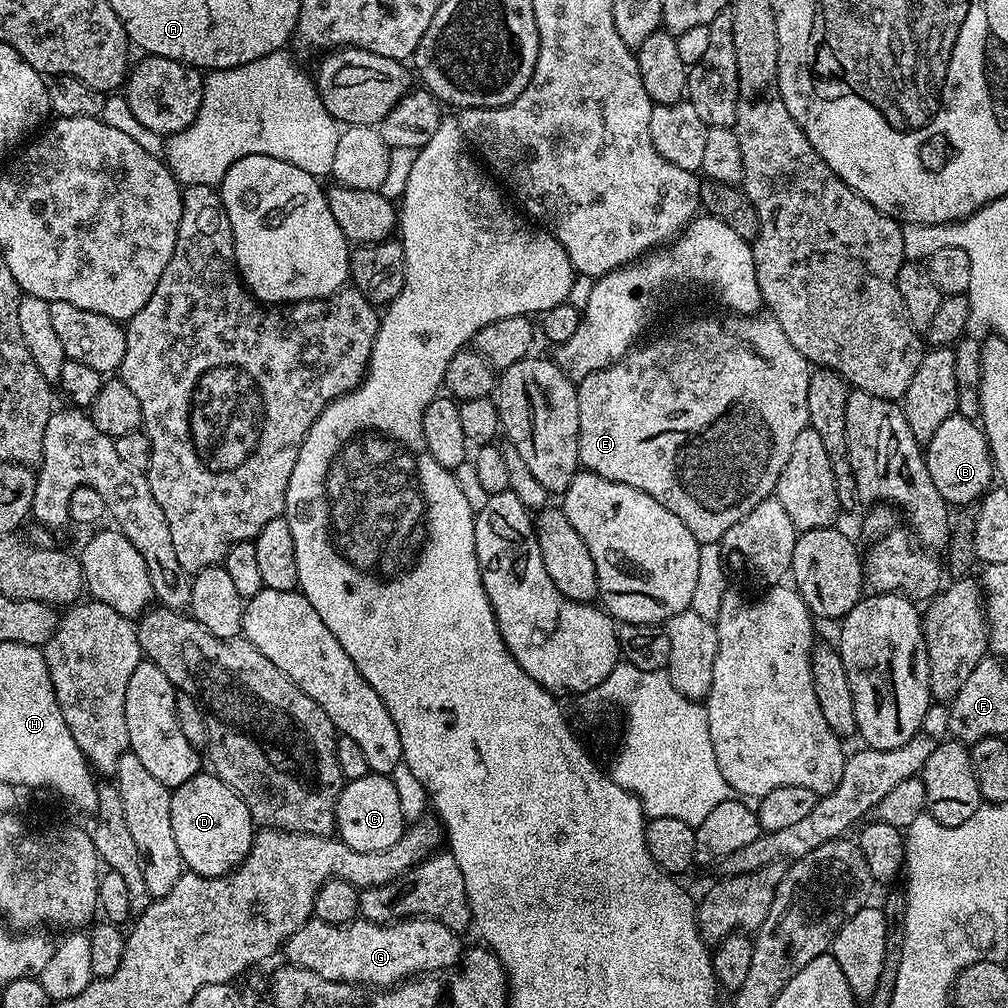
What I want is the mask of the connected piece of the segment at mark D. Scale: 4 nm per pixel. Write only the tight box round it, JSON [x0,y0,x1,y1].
[170,770,254,876]

